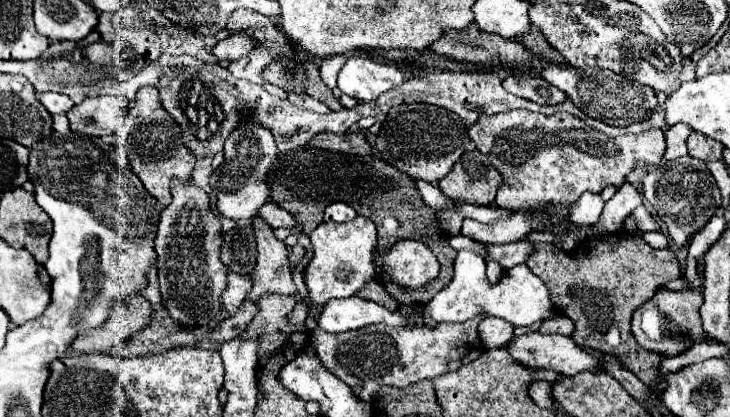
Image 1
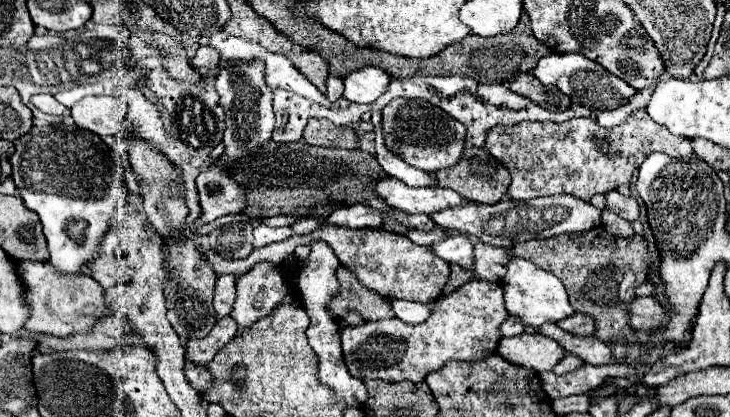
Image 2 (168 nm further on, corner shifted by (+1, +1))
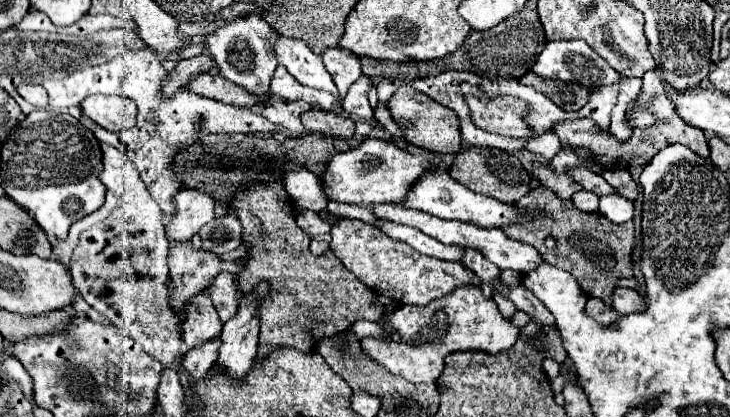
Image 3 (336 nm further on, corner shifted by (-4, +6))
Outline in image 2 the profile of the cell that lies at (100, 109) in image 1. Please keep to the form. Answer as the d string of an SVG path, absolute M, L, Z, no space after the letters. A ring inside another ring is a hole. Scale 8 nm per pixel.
M86 96L70 108L70 114L72 114L76 126L80 126L84 130L92 130L98 136L118 134L122 128L122 122L126 120L126 102L116 96Z

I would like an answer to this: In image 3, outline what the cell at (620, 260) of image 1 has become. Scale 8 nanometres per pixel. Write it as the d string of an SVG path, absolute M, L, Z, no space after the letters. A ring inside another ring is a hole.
M547 187L533 189L533 193L521 197L521 201L515 201L515 207L519 211L525 211L527 215L529 207L537 207L539 215L533 221L503 225L503 233L515 241L533 245L537 251L543 253L547 263L569 271L589 297L599 297L605 303L611 303L615 281L621 277L633 277L633 221L615 225L601 213L583 213L573 205L573 201L557 197ZM547 237L553 237L557 241L555 249L545 247Z

